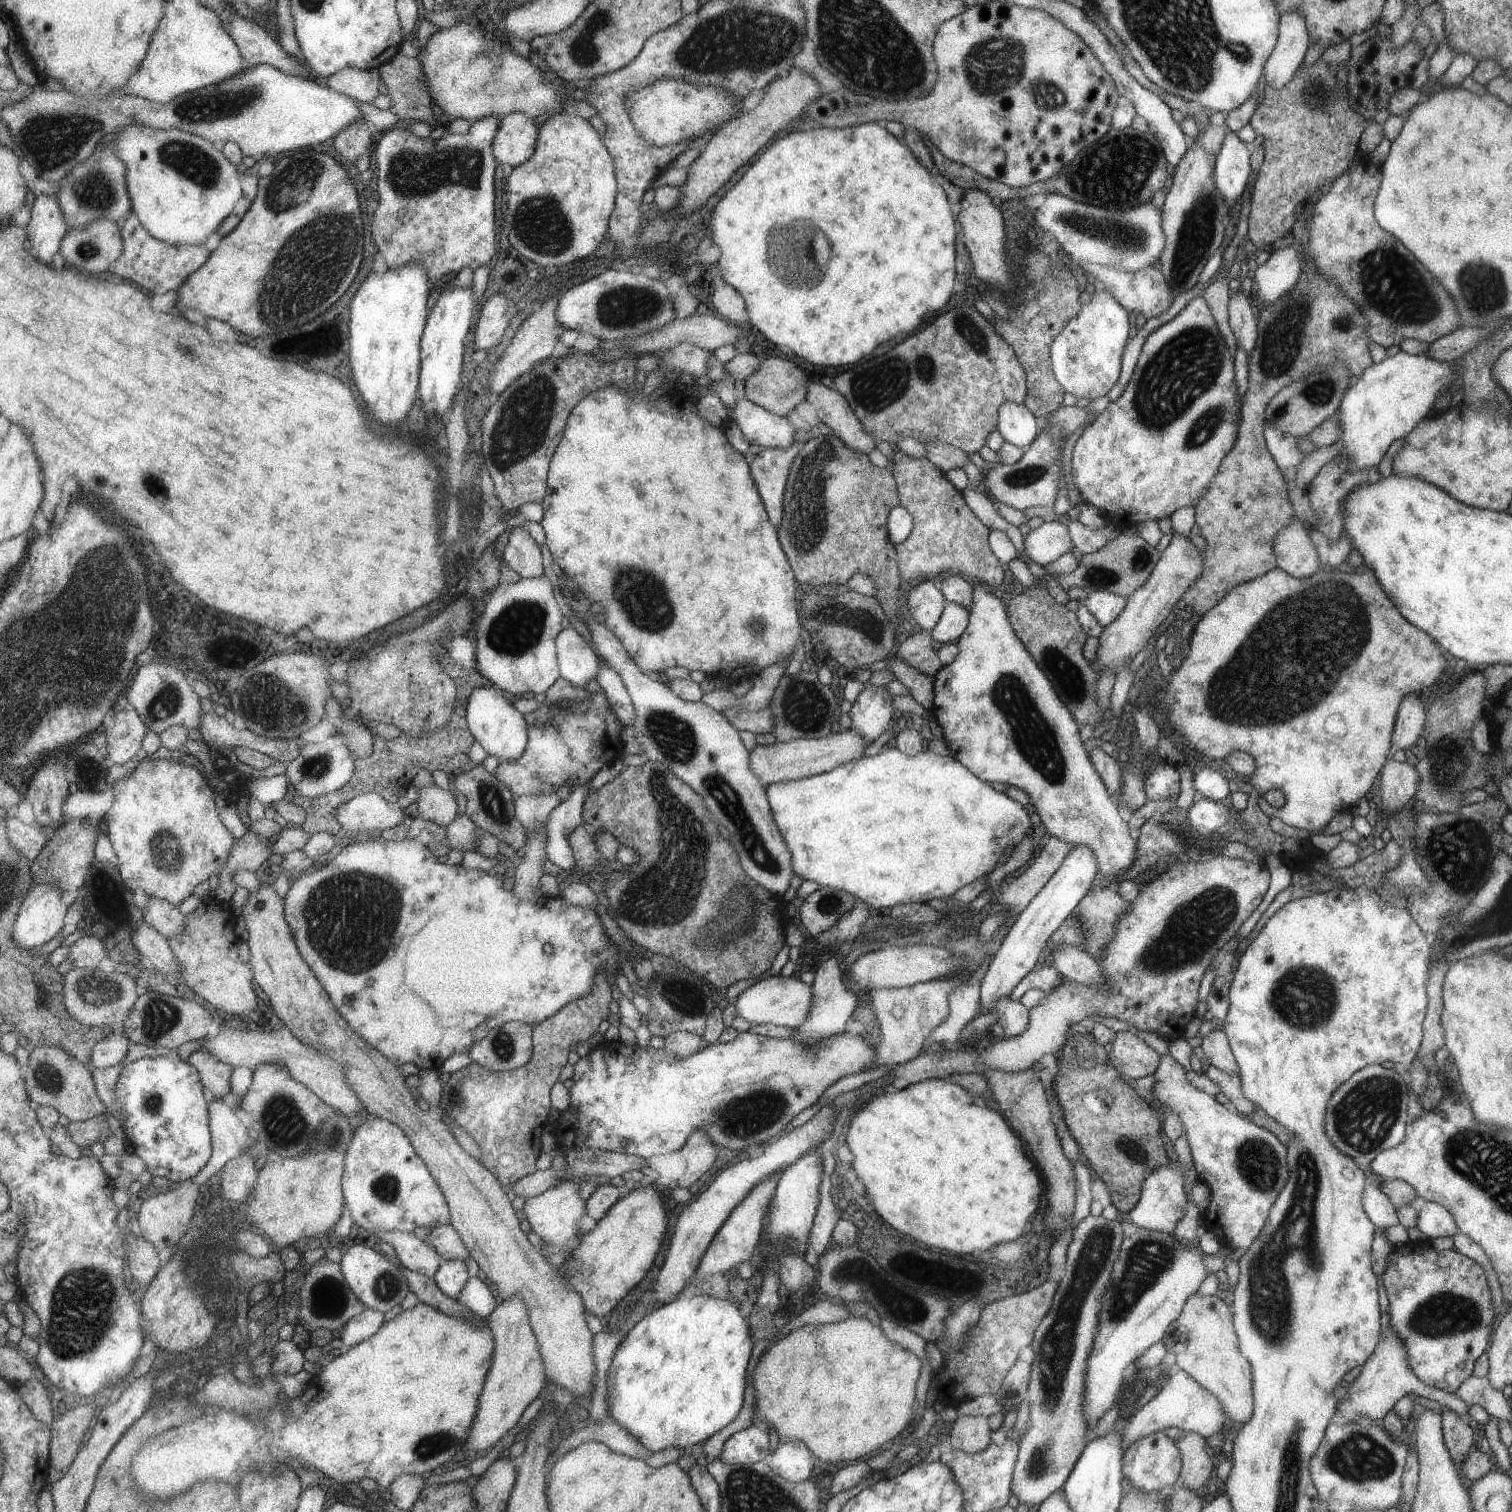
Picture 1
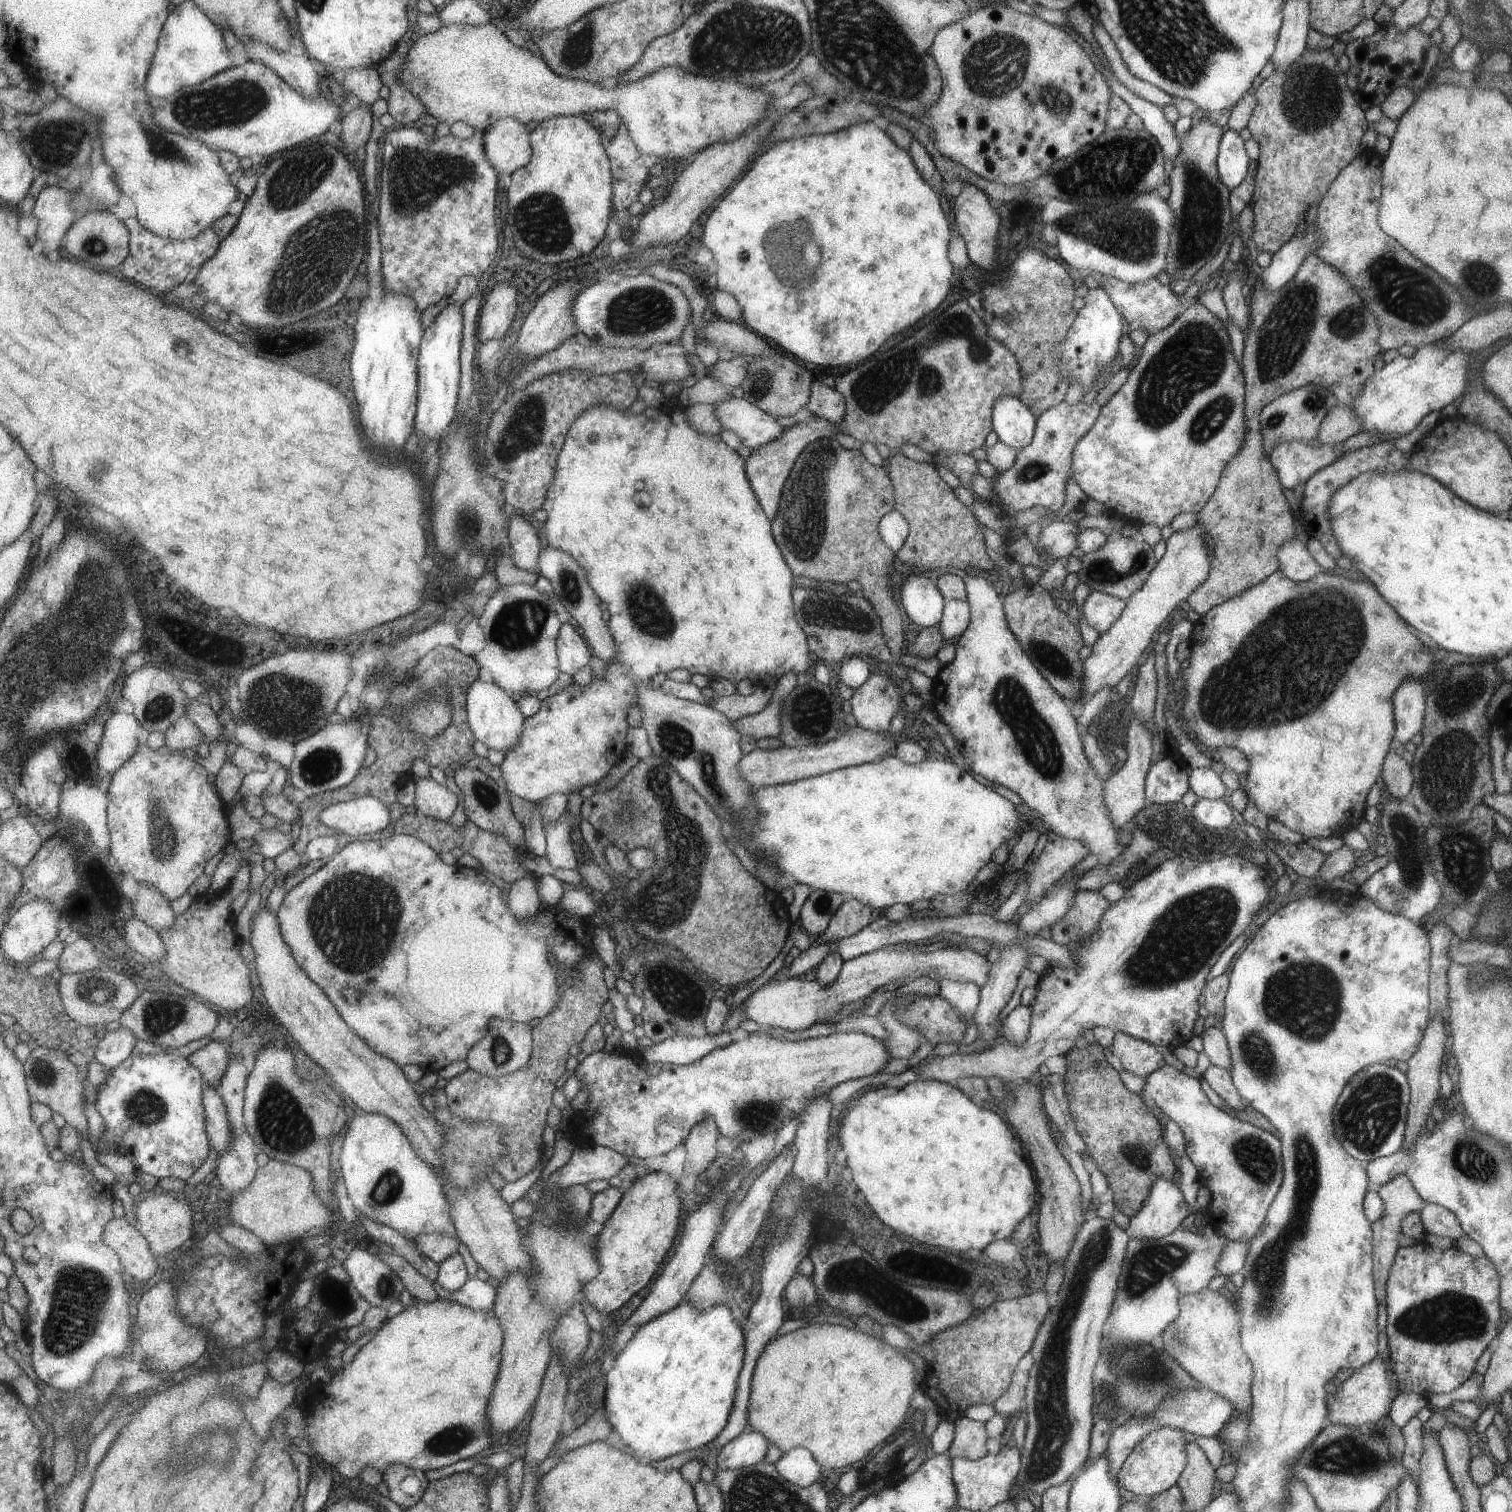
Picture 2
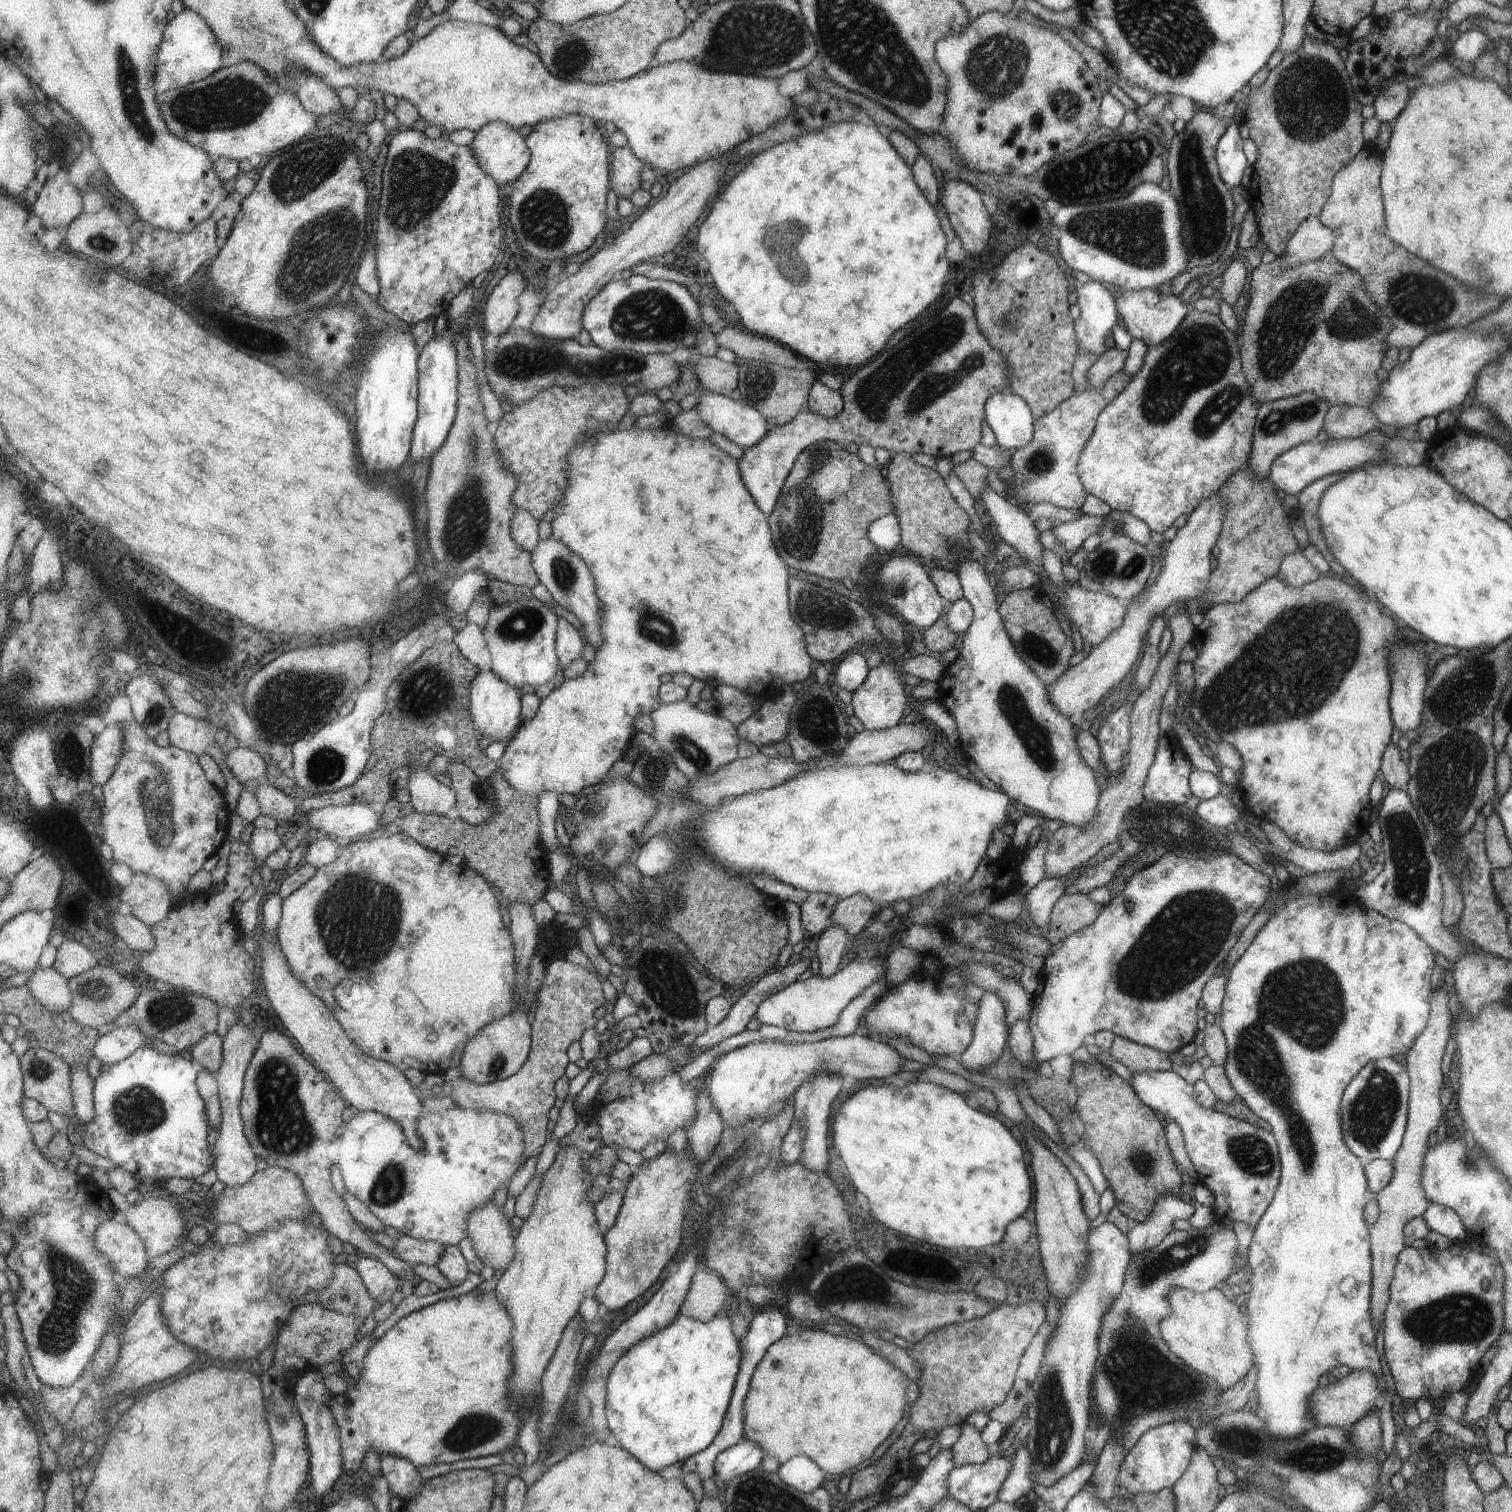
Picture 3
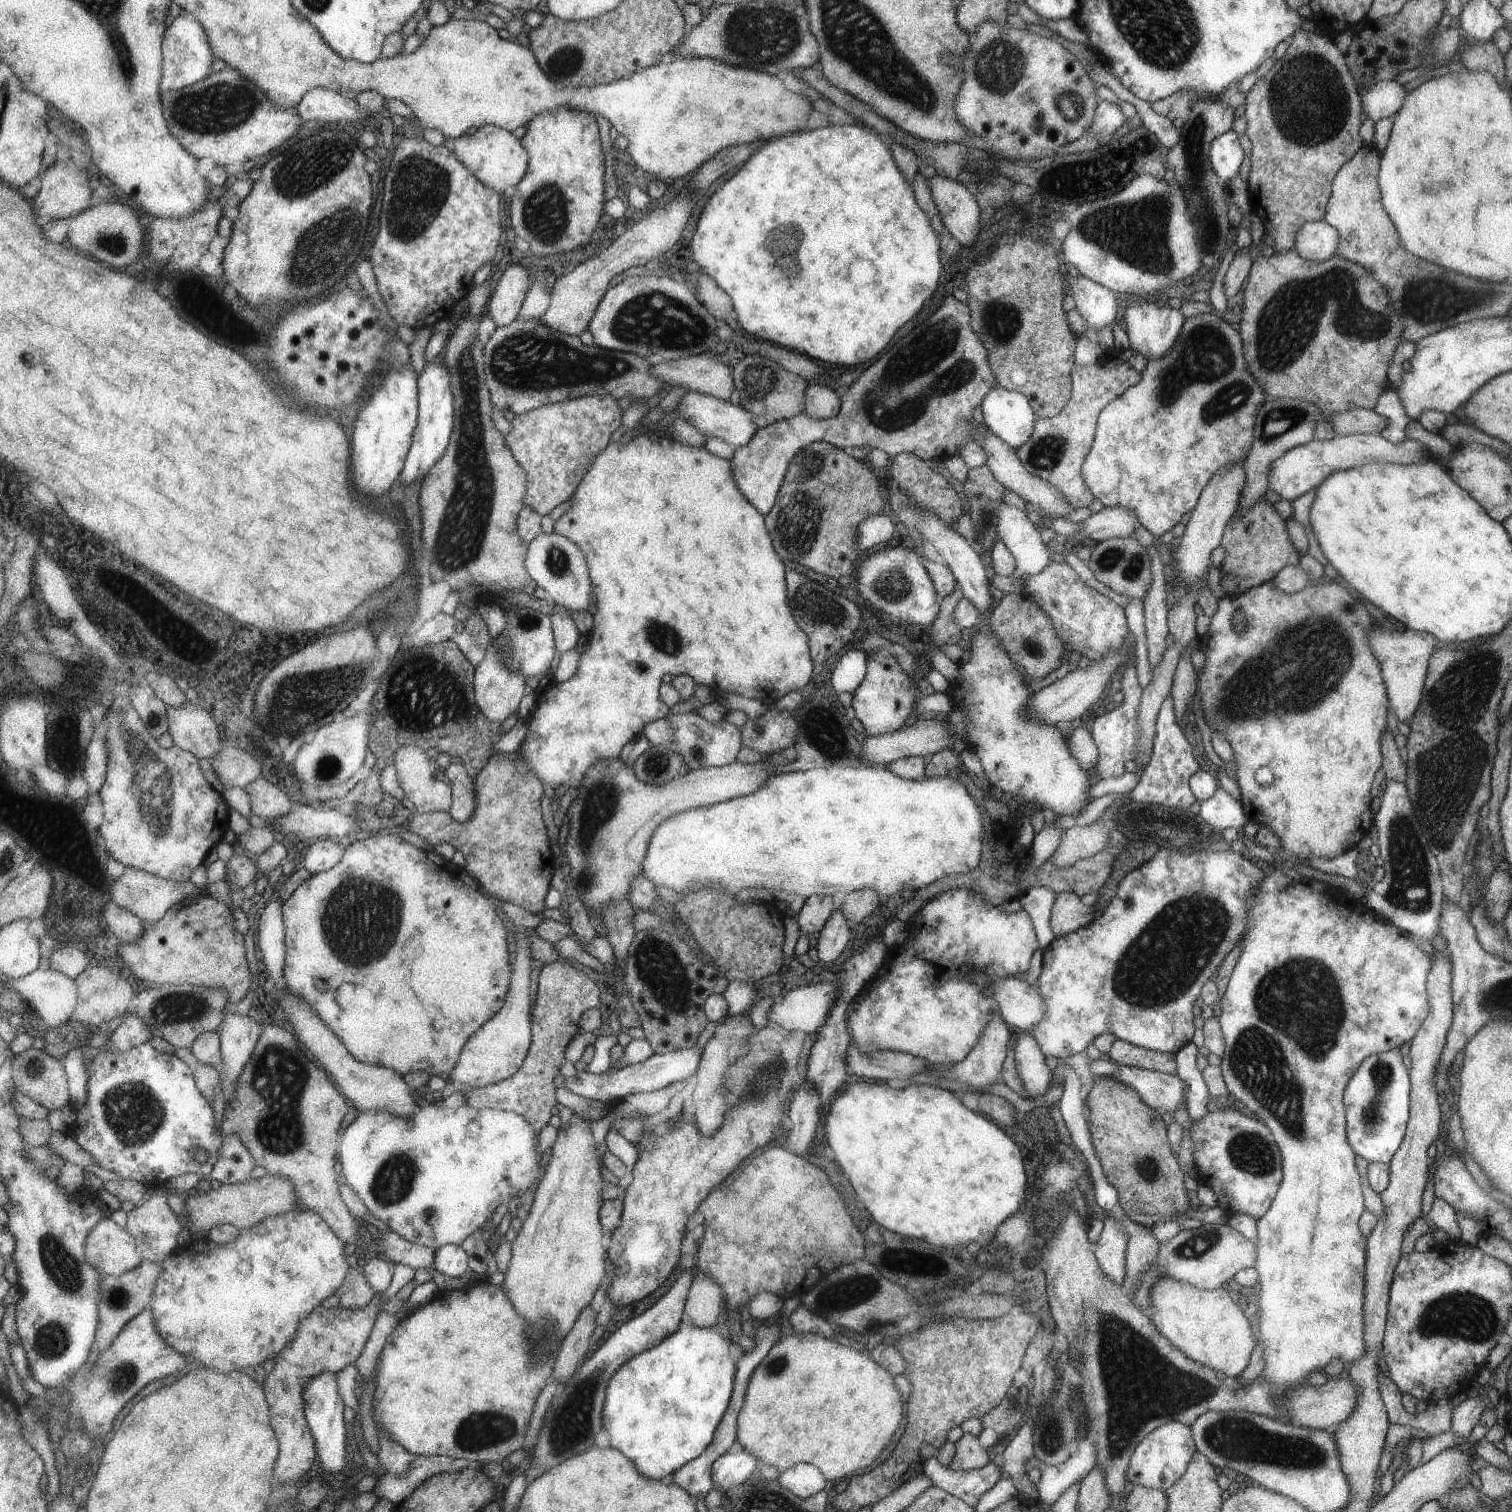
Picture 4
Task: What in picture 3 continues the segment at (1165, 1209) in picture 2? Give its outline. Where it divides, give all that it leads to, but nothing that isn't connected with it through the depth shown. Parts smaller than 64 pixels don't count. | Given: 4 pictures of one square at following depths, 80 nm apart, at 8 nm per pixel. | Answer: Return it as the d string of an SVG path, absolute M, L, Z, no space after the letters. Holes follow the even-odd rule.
M1165 1192L1157 1196L1156 1203L1148 1219L1135 1224L1128 1231L1128 1249L1133 1253L1140 1253L1153 1248L1169 1231L1171 1223L1177 1219L1188 1219L1195 1210L1196 1204L1183 1202L1181 1196L1173 1196Z

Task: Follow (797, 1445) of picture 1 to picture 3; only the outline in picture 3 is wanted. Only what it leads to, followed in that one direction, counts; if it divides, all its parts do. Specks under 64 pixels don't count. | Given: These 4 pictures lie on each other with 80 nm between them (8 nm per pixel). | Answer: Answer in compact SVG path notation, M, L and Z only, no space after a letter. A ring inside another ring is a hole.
M804 1455L779 1464L777 1474L784 1484L801 1493L811 1493L824 1482L824 1473Z

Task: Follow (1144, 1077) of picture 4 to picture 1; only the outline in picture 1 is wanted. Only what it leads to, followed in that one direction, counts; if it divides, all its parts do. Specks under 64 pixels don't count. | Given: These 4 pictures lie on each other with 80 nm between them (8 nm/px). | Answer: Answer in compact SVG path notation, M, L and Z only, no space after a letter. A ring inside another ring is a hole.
M1169 1054L1161 1055L1161 1063L1156 1072L1153 1072L1153 1087L1151 1092L1160 1103L1171 1109L1181 1122L1182 1129L1187 1138L1190 1156L1199 1180L1207 1182L1211 1199L1204 1212L1201 1224L1211 1232L1220 1244L1233 1248L1247 1250L1253 1240L1260 1235L1269 1211L1275 1203L1277 1196L1284 1190L1288 1182L1290 1169L1285 1164L1285 1146L1267 1130L1255 1126L1245 1116L1227 1110L1212 1096L1200 1092L1185 1080L1186 1071Z

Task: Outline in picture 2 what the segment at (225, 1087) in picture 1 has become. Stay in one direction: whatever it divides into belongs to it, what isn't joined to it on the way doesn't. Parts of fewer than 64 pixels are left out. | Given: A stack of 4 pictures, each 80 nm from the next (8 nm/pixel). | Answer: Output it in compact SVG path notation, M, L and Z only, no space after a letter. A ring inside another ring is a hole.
M211 1040L206 1046L192 1053L188 1060L201 1070L204 1088L213 1086L218 1089L231 1064L227 1045L220 1040Z

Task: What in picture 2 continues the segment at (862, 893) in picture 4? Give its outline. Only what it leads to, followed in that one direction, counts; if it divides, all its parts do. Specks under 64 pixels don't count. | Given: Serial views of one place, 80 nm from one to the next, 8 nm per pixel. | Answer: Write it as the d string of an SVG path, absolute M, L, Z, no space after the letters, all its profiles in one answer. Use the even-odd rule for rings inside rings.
M854 898L844 899L839 910L829 920L828 928L820 935L821 942L828 942L848 937L859 932L870 923L871 907L857 902Z

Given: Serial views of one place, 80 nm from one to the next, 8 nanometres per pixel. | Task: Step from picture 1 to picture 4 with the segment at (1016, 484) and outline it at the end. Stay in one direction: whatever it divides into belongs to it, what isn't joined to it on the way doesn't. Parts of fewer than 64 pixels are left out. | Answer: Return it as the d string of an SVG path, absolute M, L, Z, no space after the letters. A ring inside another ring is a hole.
M1105 354L1093 366L1073 368L1072 378L1073 391L1068 404L1065 404L1056 416L1036 419L1031 436L1027 438L1025 444L1021 444L1015 450L1015 456L1028 474L1037 476L1039 480L1045 480L1061 494L1063 502L1077 509L1087 507L1094 498L1085 484L1080 469L1085 456L1088 456L1089 448L1092 447L1096 420L1104 407L1113 399L1117 399L1121 392L1128 391L1133 384L1137 384L1141 375L1130 368L1127 361L1117 362L1115 355Z

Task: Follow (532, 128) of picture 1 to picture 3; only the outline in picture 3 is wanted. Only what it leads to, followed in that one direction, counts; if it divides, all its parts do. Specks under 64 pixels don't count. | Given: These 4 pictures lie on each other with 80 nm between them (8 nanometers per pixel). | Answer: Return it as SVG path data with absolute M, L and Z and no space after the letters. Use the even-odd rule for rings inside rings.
M494 121L481 128L470 145L476 153L480 166L492 178L495 178L499 185L509 184L509 182L513 184L530 166L532 150L529 149L526 138L521 136L519 131L507 124Z

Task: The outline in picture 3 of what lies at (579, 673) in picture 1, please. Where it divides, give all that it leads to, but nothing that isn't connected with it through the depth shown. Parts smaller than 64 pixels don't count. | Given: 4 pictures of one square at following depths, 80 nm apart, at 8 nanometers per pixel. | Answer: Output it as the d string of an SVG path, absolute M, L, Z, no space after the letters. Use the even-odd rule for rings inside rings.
M565 618L559 619L556 652L562 668L570 666L574 661L577 661L577 658L581 657L586 641L583 631L577 630Z

